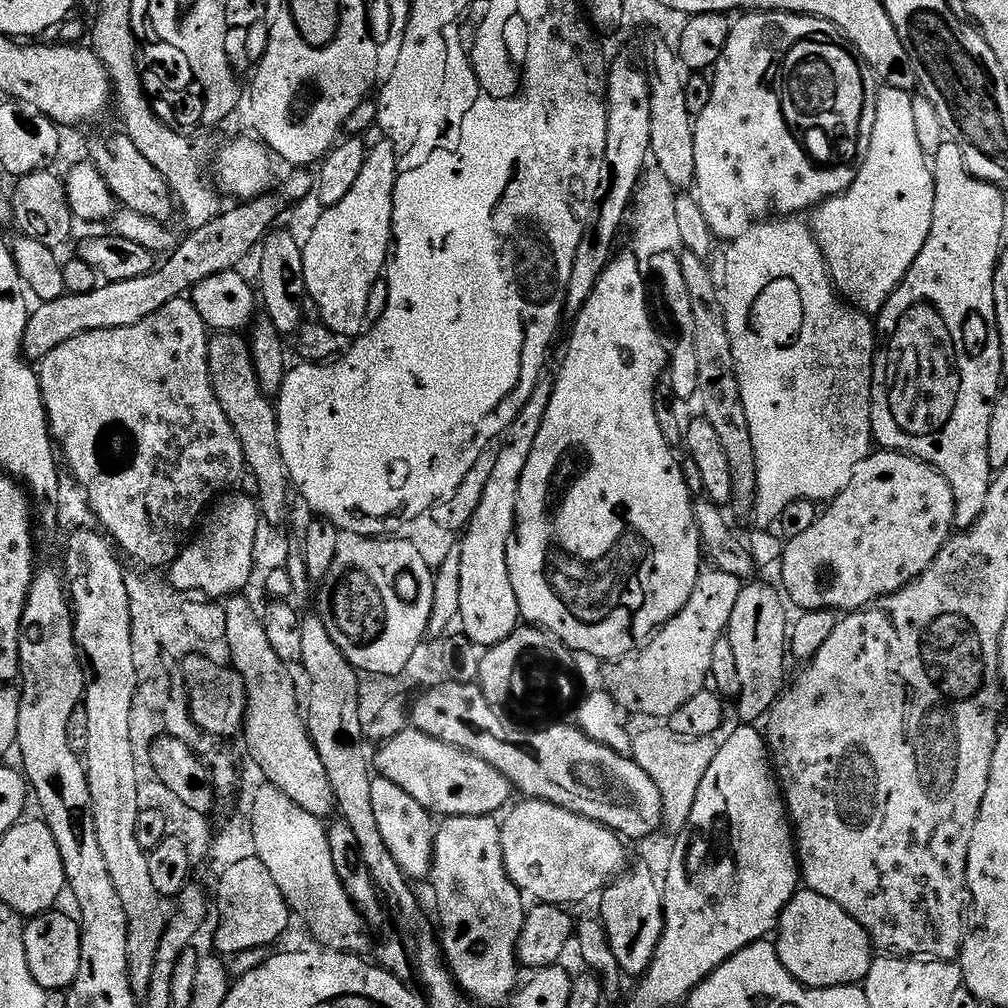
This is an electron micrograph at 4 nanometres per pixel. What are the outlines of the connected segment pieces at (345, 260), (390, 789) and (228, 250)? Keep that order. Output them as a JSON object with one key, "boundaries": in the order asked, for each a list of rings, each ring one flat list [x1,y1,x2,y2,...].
{"boundaries":[[[384,139,378,145,368,148,368,157,358,174,358,179,350,190,334,206,324,208,317,218,308,241,303,241,304,250,304,286,307,295,312,295,316,308,320,311,319,323,325,324,337,337,355,338,365,331,366,302,370,297,371,287,381,279,385,271,392,246,392,195,396,189,396,162,398,159,397,145]],[[381,778,373,779,370,795,378,830,381,831,382,839,389,848,390,854,394,856,394,861,409,878,427,877,432,870,433,817,394,782]],[[295,169,280,188,280,196,264,193,256,199,243,201,233,205,217,215,208,224,198,227,196,230,190,230,187,237,169,253,168,259,161,267,160,265,142,275,141,278,132,278,124,280,113,280,97,285,94,291,86,294,67,293,59,296,58,299,52,299,39,303,29,313,26,324,26,330,23,331,23,344,21,355,30,362,39,362,44,356,57,348,62,342,76,337,80,333,92,332,94,329,116,329,122,326,136,325,143,317,149,317,156,313,166,304,166,302,179,299,184,293,191,291,198,281,204,281,206,278,216,273,233,271,251,251,263,241,268,232,273,229,273,224,288,208,290,202,300,202,307,195,310,196,314,190,314,178,308,174,305,169]]]}

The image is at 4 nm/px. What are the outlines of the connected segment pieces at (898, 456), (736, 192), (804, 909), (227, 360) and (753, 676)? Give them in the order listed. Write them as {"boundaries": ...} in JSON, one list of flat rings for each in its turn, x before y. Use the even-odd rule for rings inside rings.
{"boundaries":[[[895,450,873,451,854,470,850,486,825,508,828,509,809,528,802,529,789,544,787,541,783,545,778,560,787,599,792,599,797,609,805,612,831,608,847,614,900,592,931,566,948,537,953,535,956,522,954,494,943,474,911,454]],[[750,12,741,15,737,20,740,21,732,24,728,41,711,77,710,102,706,110,702,110,702,114,694,120,696,130,694,134,694,170,696,171,694,195,696,201,700,203,702,214,706,217,706,226,710,226,713,237,720,239,721,236,724,242,731,242,736,237,743,236,744,231,757,222,763,222,769,218,792,218,797,214,807,213,823,200,846,191,854,182,860,163,863,162,866,150,870,146,878,91,876,73,856,53,856,48,849,42,848,37,830,22,817,16,795,16,792,12]],[[807,890,797,891,796,895,792,897,789,904,784,905,784,911,780,913,780,923,778,925,778,933,780,937,775,937,774,943,776,945,776,953,780,955,780,960,786,966,786,970,806,988,837,988,843,984,859,985,868,976,868,971,874,959,874,945,872,938,869,936,866,929,860,925,857,920,850,918,850,914,846,914,846,910,842,910,842,906,838,906,838,902,830,902,830,898,822,898,822,894,817,892,810,892]],[[236,332,213,335,208,342,208,372,212,375,214,394,242,442,245,465,258,478,258,507,263,519,273,526,280,526,284,520,284,503,290,493,290,481,288,471,281,466,276,410,273,401,260,390,249,341]],[[745,583,738,594,734,614,728,623,726,639,730,642,730,650,734,650,734,666,738,666,740,716,744,719,741,721,748,726,763,721,771,713,772,705,780,699,786,684,784,652,786,656,790,616,784,613,785,601,781,593,777,592,768,584]]]}

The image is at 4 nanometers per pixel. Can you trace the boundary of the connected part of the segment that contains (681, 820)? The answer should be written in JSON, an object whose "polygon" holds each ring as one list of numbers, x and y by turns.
{"polygon":[[668,726,648,728,633,735,631,757,646,770,646,774,650,774,654,786,658,786,658,794,662,794,662,820,667,827,669,824,680,830,687,825,698,786,702,786,702,778,706,778,706,770,710,770,710,762,714,762,717,747,715,739,685,740,683,736,676,736]]}

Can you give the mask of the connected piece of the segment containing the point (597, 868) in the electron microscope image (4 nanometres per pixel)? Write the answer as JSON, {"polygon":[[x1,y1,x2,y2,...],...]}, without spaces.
{"polygon":[[524,798,519,802,521,804,508,817,503,817,500,826,502,858,509,878,515,882,521,893,529,897,532,895,533,901,557,906,576,904,587,896,595,897,603,892,615,877,625,871,624,863,628,860,628,852,624,849,625,841,612,829,582,818,570,810,547,804,545,800]]}

